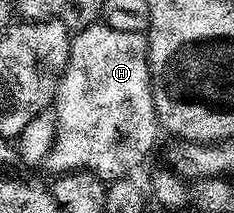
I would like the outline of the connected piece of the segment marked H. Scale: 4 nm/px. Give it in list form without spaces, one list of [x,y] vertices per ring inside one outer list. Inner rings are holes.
[[[94,24],[92,26],[84,26],[72,35],[69,44],[69,59],[65,65],[65,71],[61,77],[61,82],[57,86],[57,97],[55,99],[55,109],[57,112],[57,135],[55,136],[55,144],[51,148],[51,152],[47,152],[43,166],[44,169],[50,170],[50,175],[66,174],[72,170],[90,170],[95,176],[99,176],[102,182],[108,184],[132,175],[133,169],[148,156],[153,150],[153,145],[157,142],[157,130],[159,131],[159,123],[157,113],[155,112],[155,104],[153,103],[153,79],[149,76],[149,43],[145,34],[139,32],[119,32],[119,28],[111,28],[104,24]]]

